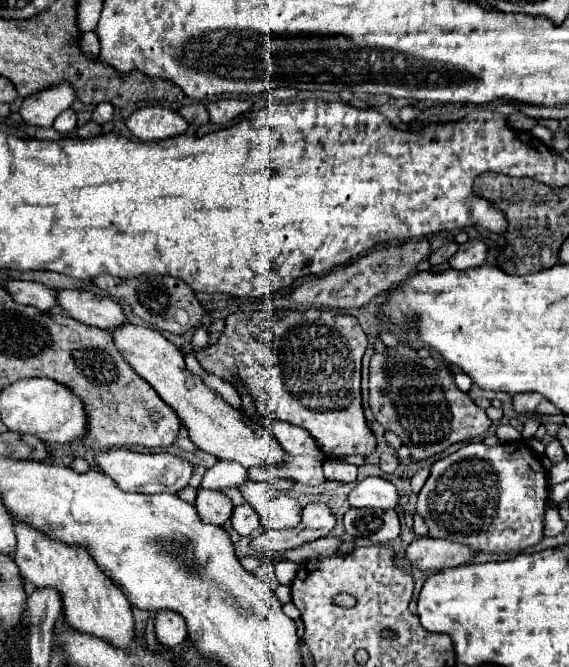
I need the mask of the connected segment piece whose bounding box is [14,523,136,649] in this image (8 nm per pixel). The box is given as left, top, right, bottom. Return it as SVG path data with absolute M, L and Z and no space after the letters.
M14 523L14 527L18 539L16 565L20 569L20 575L38 589L52 587L60 591L64 623L74 631L100 637L114 647L128 647L136 635L132 607L116 583L112 583L112 579L108 579L104 571L96 567L96 563L92 563L92 557L80 547L56 543L54 539L48 539L46 535L40 535L40 531L24 527L22 523Z

